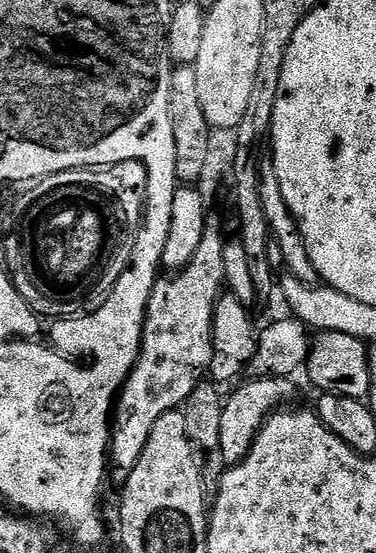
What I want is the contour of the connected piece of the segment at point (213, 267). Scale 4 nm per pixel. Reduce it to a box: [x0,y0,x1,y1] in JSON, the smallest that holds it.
[109,223,227,475]

